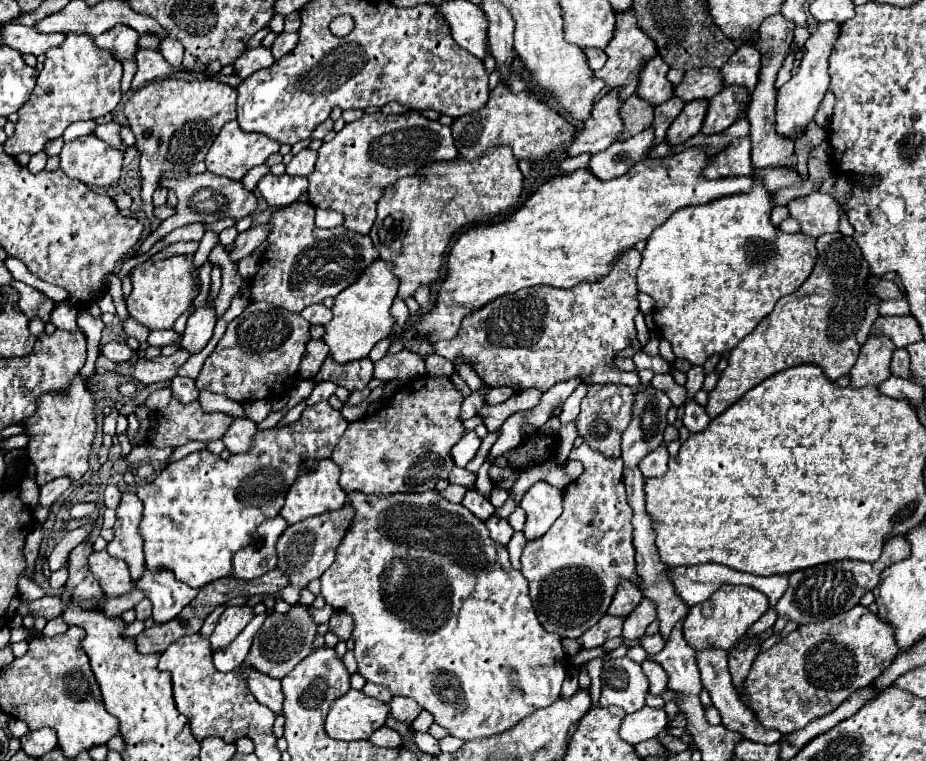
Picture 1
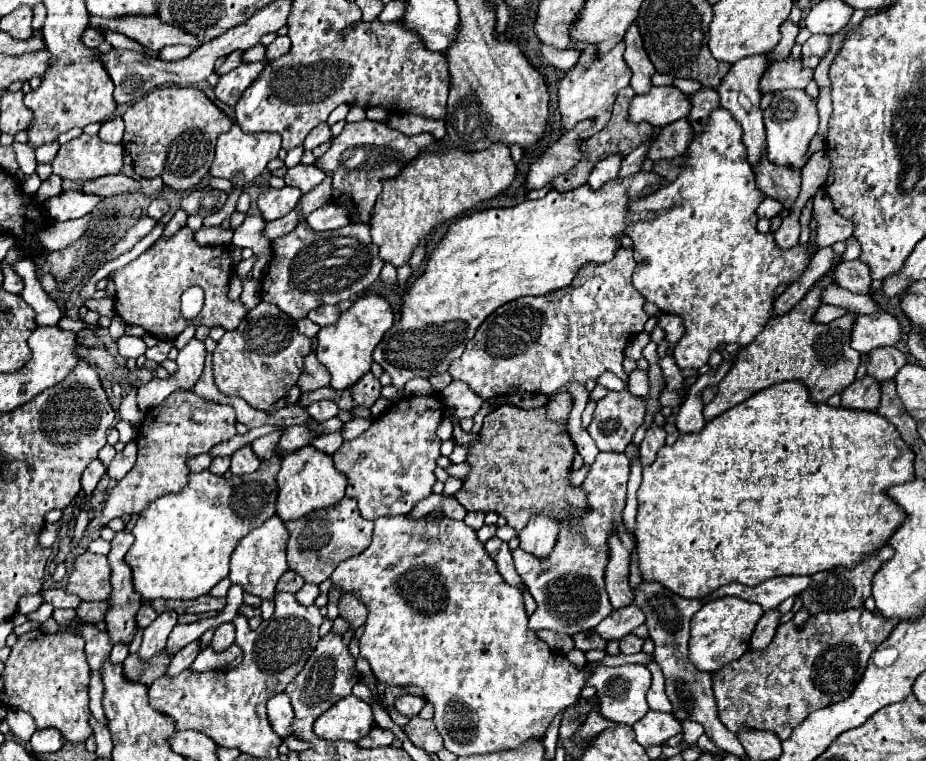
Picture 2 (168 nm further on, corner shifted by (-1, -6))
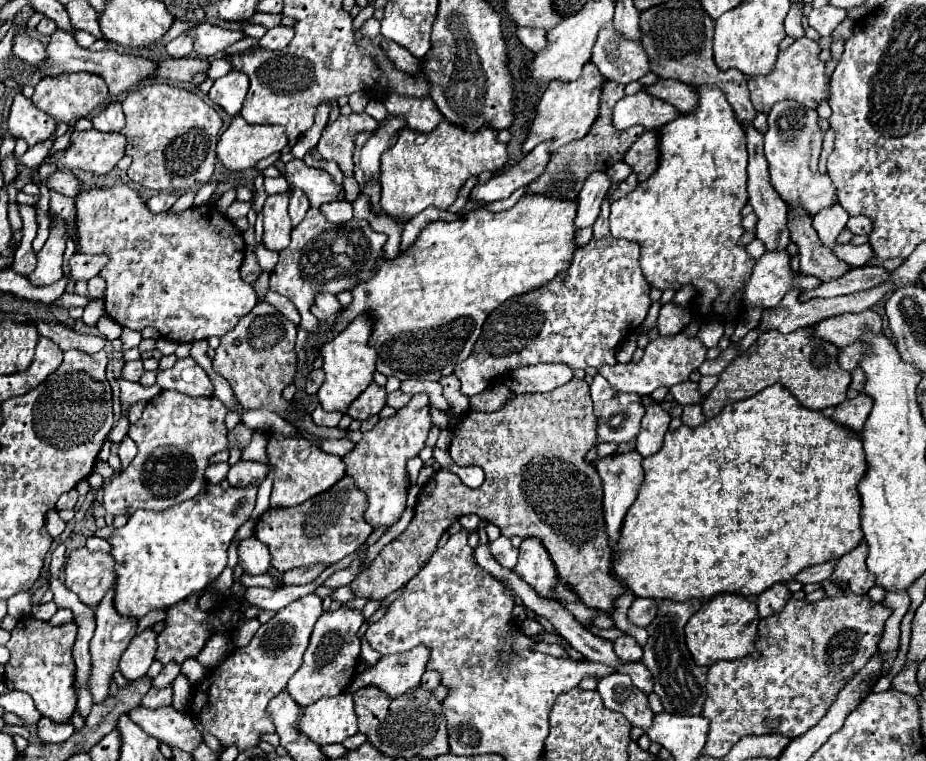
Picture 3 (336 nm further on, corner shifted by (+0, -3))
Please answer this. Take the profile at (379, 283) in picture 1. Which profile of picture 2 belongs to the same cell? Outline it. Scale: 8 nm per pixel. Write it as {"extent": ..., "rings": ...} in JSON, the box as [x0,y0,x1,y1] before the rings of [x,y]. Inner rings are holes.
{"extent":[316,291,394,389],"rings":[[[370,291],[356,297],[352,307],[342,311],[338,323],[320,329],[316,357],[330,371],[332,375],[330,385],[334,389],[346,389],[352,383],[356,383],[364,373],[370,371],[372,351],[392,325],[394,325],[394,311],[390,303],[382,295]]]}

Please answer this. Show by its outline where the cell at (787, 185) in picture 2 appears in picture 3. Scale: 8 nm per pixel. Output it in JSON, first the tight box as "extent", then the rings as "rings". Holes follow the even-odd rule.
{"extent":[789,216,851,280],"rings":[[[791,216],[789,218],[789,230],[791,240],[799,248],[801,258],[801,272],[805,276],[815,276],[819,280],[831,280],[843,276],[847,270],[851,270],[849,264],[841,262],[829,248],[825,248],[811,226],[811,220],[805,216]]]}

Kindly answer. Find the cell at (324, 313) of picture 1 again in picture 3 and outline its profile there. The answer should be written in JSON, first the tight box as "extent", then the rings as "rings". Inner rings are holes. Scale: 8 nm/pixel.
{"extent":[311,294,341,322],"rings":[[[317,294],[315,302],[311,304],[311,314],[321,322],[335,318],[339,312],[341,312],[341,304],[333,294]]]}

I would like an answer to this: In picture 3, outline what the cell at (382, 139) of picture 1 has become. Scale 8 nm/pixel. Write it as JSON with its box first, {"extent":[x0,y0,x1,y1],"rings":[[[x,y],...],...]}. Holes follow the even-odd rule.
{"extent":[315,112,379,176],"rings":[[[353,112],[349,116],[339,116],[335,122],[327,124],[319,144],[315,146],[317,152],[325,160],[335,160],[345,176],[353,176],[353,142],[355,134],[363,130],[377,130],[379,122],[369,114]]]}

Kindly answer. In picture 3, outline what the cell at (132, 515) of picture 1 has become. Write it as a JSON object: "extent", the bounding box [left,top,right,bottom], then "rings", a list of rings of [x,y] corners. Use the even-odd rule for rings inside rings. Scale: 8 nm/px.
{"extent":[87,588,137,704],"rings":[[[113,588],[105,594],[105,598],[95,608],[95,620],[97,620],[97,628],[95,628],[95,634],[89,642],[91,678],[87,684],[91,686],[91,696],[95,698],[95,704],[99,704],[99,702],[105,702],[105,698],[109,696],[109,684],[111,684],[113,674],[117,670],[117,662],[119,662],[121,654],[125,652],[125,648],[129,646],[131,638],[135,636],[137,622],[135,622],[135,618],[123,618],[121,614],[117,614],[117,610],[113,606]]]}

